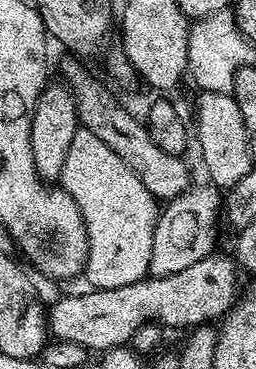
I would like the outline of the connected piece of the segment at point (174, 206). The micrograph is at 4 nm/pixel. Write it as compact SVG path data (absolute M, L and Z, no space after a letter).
M204 185L189 186L160 209L154 226L153 254L150 256L149 270L151 276L168 277L169 274L177 274L214 253L217 226L221 224L223 196L216 186Z

